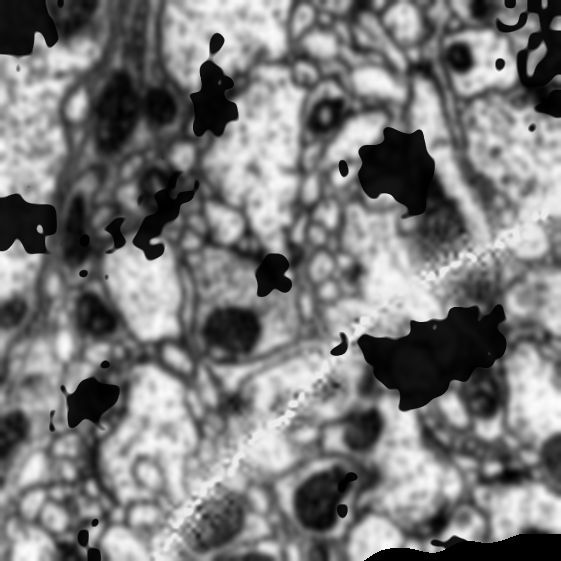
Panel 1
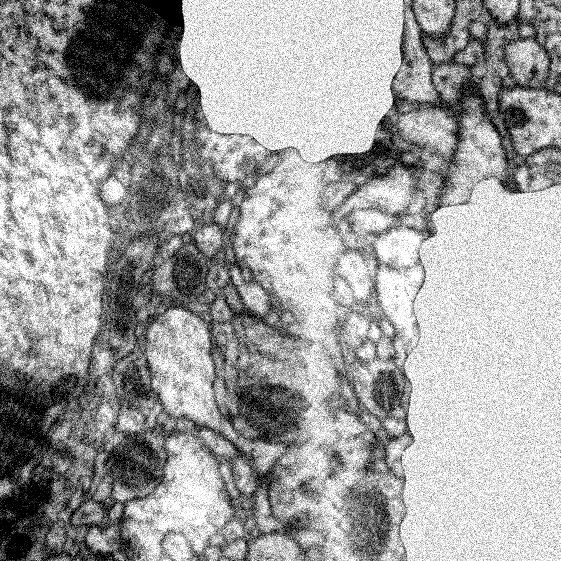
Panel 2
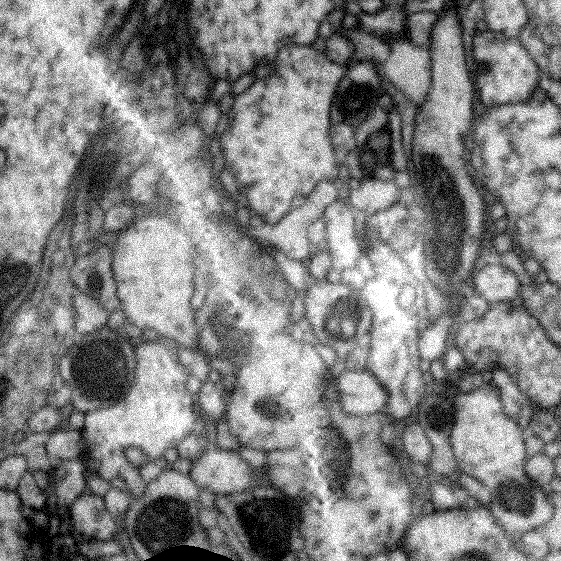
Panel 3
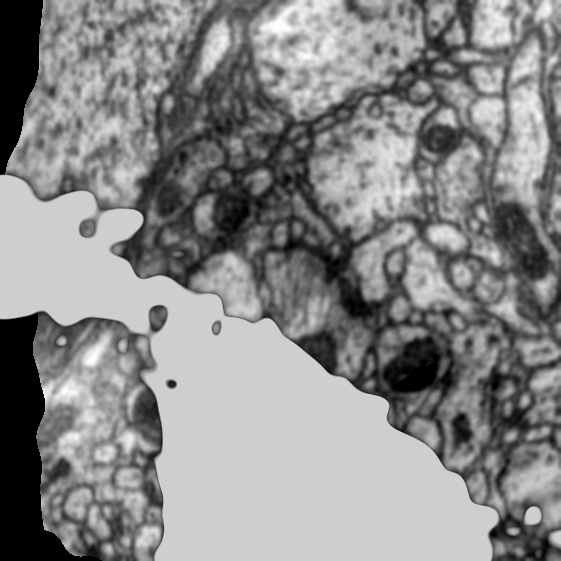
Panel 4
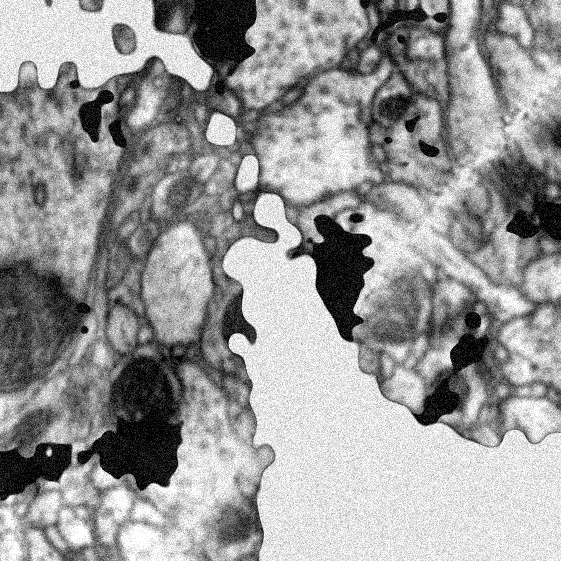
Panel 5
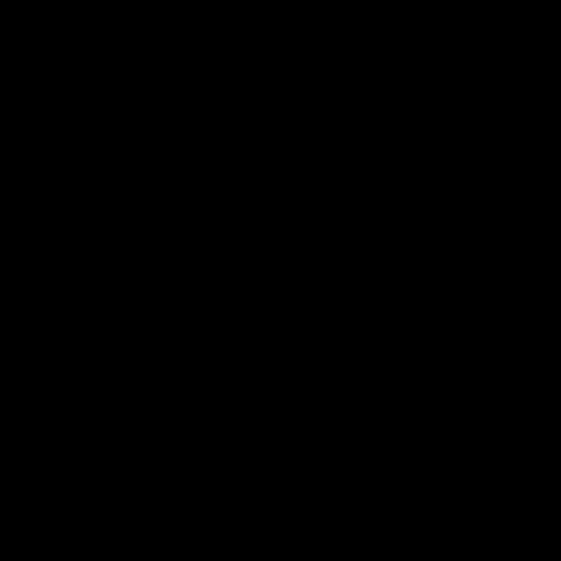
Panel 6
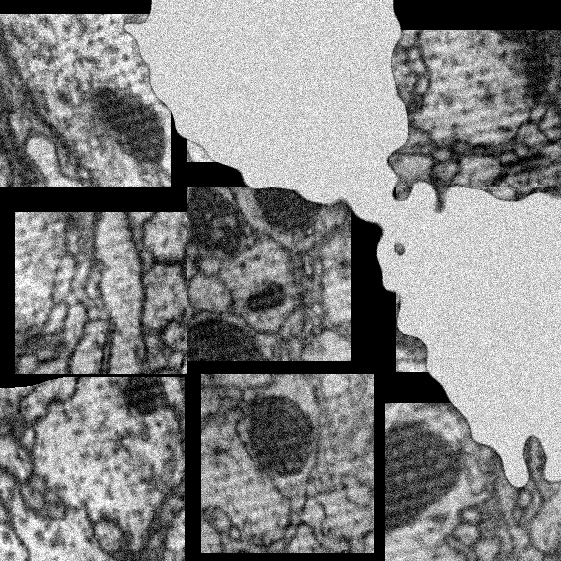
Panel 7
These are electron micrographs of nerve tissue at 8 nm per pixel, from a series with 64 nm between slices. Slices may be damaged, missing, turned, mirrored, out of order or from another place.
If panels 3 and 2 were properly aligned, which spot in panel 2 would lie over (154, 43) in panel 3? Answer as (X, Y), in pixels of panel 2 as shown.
(162, 162)

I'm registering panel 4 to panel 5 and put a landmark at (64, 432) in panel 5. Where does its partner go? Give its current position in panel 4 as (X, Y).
(87, 431)

